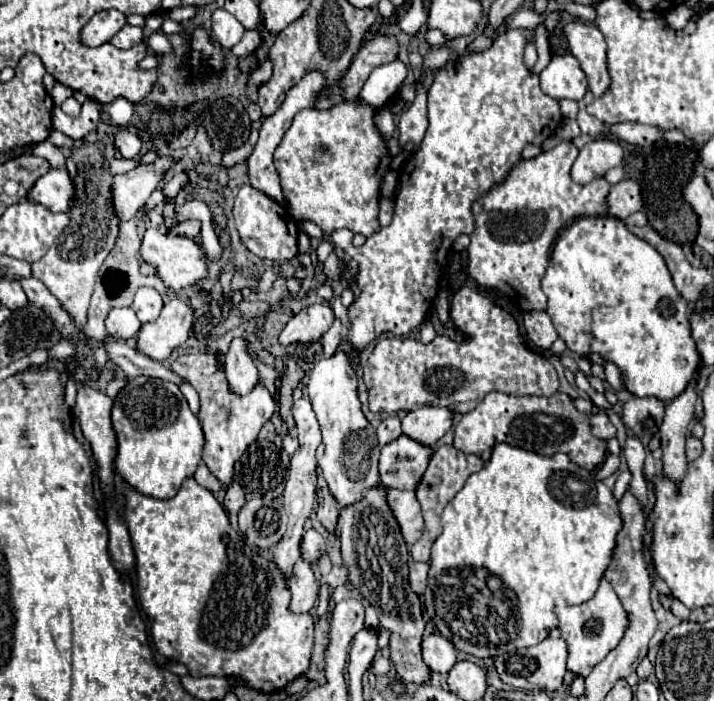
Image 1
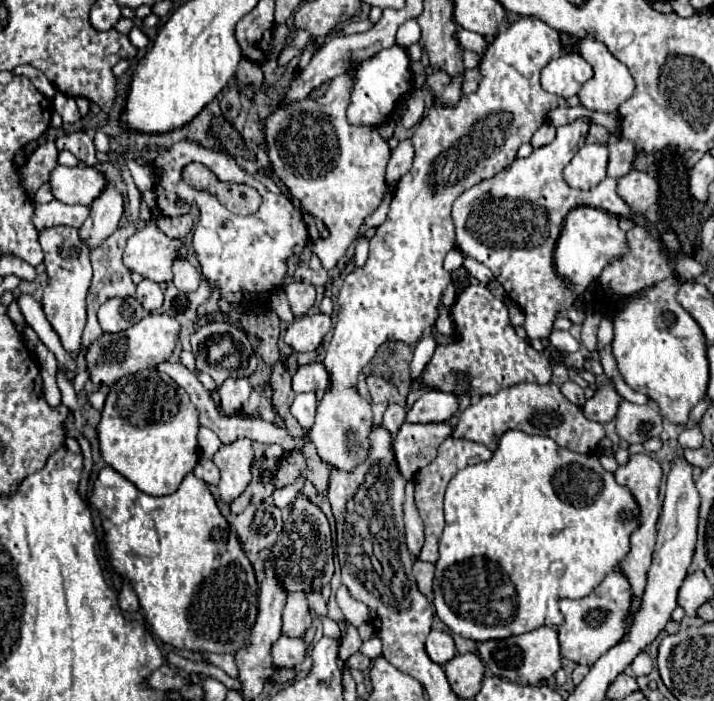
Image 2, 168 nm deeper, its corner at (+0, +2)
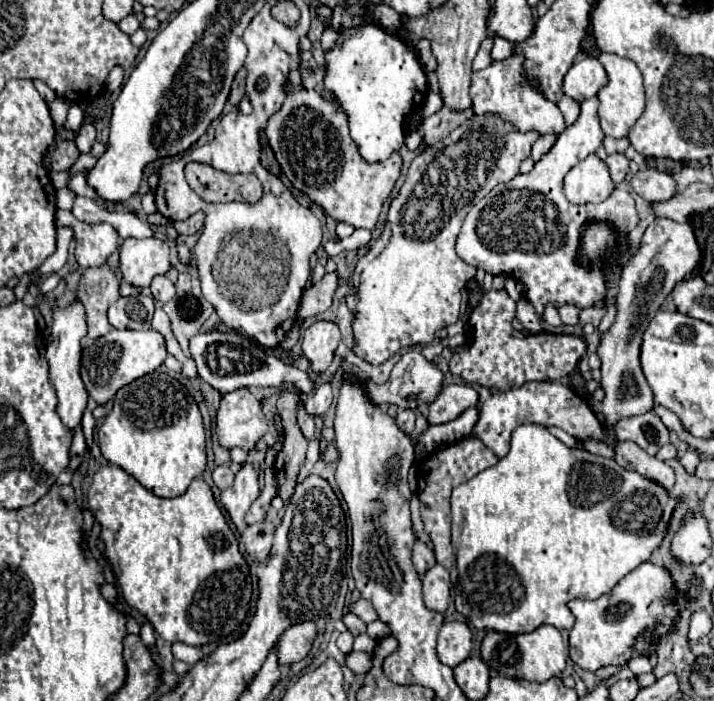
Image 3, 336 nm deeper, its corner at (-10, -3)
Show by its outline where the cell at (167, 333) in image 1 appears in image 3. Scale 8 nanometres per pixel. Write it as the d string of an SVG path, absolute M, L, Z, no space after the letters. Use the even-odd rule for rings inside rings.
M111 330L103 338L95 340L93 346L83 350L81 376L89 396L97 404L107 404L119 388L133 380L155 372L167 358L165 338L157 330Z

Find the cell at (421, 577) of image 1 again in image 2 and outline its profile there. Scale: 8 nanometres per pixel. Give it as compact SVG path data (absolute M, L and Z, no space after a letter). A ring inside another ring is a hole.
M415 561L413 565L413 575L417 579L417 585L419 585L419 591L423 595L431 593L433 589L433 575L435 575L435 565L433 563L425 563L425 561Z

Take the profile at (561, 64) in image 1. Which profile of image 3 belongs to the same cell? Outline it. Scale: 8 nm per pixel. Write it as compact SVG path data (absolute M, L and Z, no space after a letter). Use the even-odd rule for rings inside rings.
M583 58L575 62L563 78L561 92L577 102L593 98L607 84L607 74L597 58Z

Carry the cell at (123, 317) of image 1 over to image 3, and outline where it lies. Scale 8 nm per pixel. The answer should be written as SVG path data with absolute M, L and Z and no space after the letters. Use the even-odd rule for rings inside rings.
M135 294L119 298L109 308L109 322L117 330L147 330L153 318L153 298L151 294Z

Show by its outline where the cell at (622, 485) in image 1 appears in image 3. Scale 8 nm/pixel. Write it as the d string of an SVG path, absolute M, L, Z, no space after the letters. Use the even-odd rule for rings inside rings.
M653 412L619 420L615 426L615 434L619 440L635 442L651 456L655 456L657 450L669 442L667 426Z

